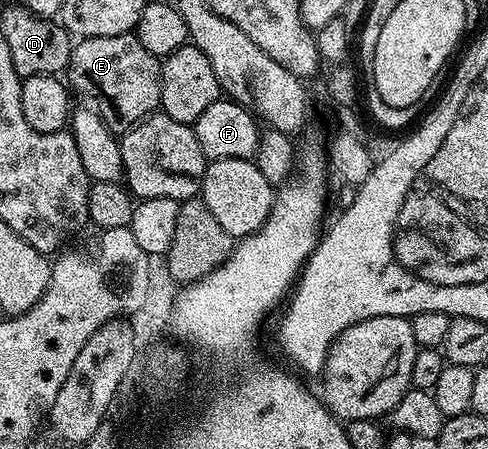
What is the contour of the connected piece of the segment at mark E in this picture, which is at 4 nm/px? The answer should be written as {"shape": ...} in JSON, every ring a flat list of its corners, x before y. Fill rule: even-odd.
{"shape":[[135,34,90,37,80,39,73,46,66,79,77,96,88,98,85,100,96,108,113,133,123,133,159,108,162,93,160,64,161,60,149,53]]}

